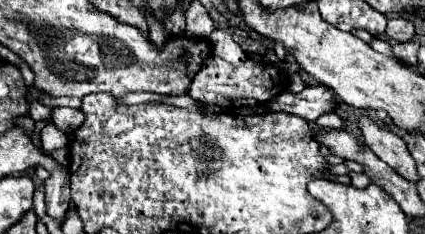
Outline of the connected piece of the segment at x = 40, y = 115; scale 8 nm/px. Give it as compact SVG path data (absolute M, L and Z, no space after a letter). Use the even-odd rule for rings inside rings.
M28 93L28 97L32 99L32 119L36 121L36 123L40 123L40 121L46 121L48 123L48 119L50 119L50 109L48 107L44 107L44 105L40 105L30 93Z

